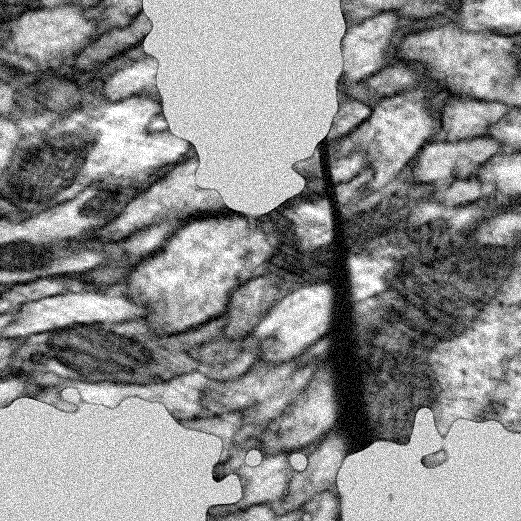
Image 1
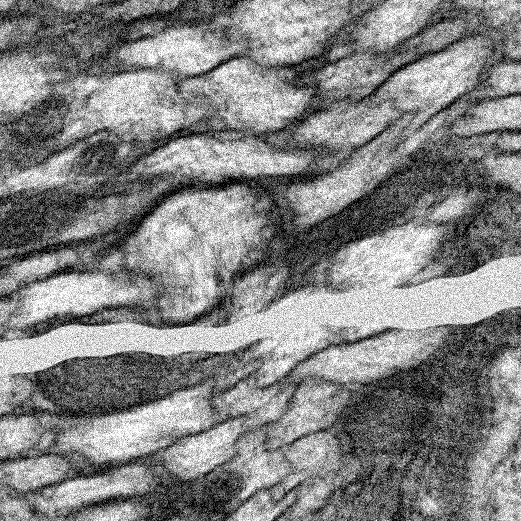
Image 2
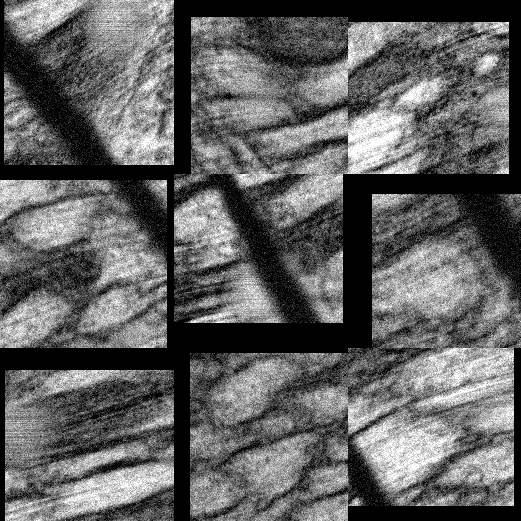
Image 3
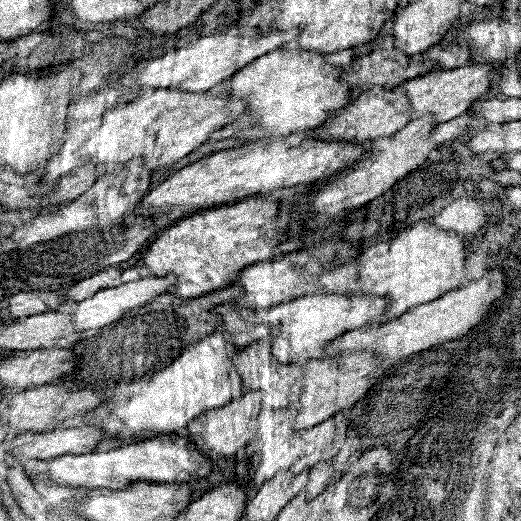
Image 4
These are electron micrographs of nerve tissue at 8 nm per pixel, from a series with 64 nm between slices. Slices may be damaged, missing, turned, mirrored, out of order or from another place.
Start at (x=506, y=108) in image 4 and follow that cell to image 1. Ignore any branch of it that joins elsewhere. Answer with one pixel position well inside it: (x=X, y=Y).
(x=461, y=119)

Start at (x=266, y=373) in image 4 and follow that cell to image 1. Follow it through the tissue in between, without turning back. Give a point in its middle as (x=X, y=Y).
(x=265, y=394)

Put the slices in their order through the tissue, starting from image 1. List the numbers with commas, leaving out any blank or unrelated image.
1, 2, 3, 4

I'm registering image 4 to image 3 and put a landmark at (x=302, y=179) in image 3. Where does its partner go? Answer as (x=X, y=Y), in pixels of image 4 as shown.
(x=340, y=177)

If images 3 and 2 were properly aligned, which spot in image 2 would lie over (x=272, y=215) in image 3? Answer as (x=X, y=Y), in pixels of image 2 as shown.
(x=304, y=204)

